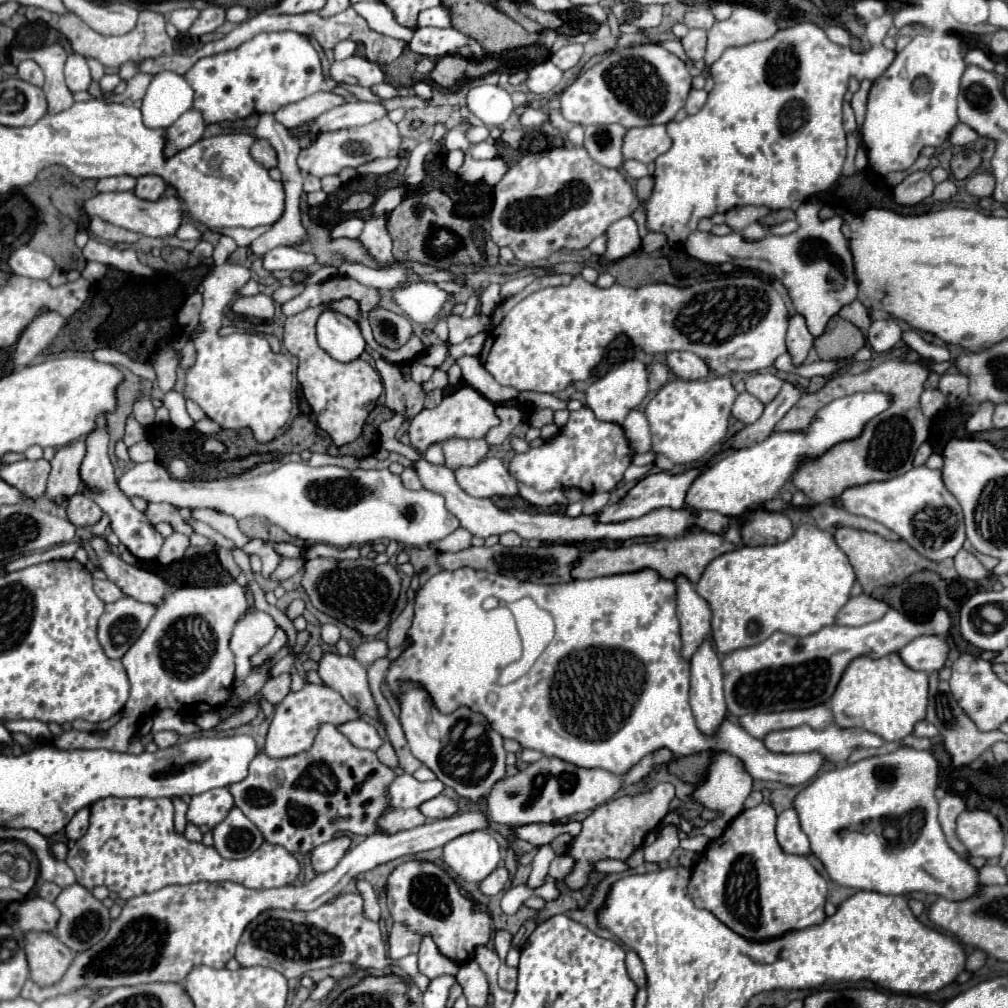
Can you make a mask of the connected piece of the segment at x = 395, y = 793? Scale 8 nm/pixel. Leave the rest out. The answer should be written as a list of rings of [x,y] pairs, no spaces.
[[[404,773],[398,775],[390,787],[388,787],[388,795],[394,807],[420,807],[424,801],[438,797],[444,791],[444,783],[440,779],[434,781],[416,781],[412,775]]]

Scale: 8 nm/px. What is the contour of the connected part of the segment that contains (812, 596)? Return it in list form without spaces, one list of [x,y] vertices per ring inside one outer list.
[[[804,523],[784,543],[740,547],[716,557],[702,573],[696,591],[710,603],[716,651],[732,653],[742,647],[758,645],[776,631],[806,637],[820,631],[826,625],[832,625],[836,613],[850,599],[850,587],[854,585],[854,581],[856,581],[854,569],[848,563],[846,553],[836,545],[834,533],[824,531],[812,523]]]

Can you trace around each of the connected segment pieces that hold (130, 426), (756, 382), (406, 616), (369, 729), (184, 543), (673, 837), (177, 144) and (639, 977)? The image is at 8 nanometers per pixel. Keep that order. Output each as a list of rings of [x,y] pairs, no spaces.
[[[130,417],[128,419],[128,423],[126,423],[126,435],[124,435],[124,443],[130,447],[130,445],[134,445],[134,443],[138,443],[138,441],[142,441],[142,439],[146,439],[146,433],[144,433],[144,427],[134,419],[134,417]]]
[[[756,373],[746,379],[746,391],[762,403],[770,403],[782,389],[782,377],[776,373]]]
[[[410,601],[410,603],[404,607],[404,611],[392,621],[392,625],[390,625],[390,629],[388,629],[388,639],[386,639],[386,643],[388,643],[390,649],[400,647],[400,645],[404,643],[406,633],[408,633],[410,625],[412,625],[412,617],[414,617],[414,603]]]
[[[364,719],[344,723],[344,725],[340,725],[338,729],[352,741],[352,745],[362,747],[362,749],[378,751],[378,749],[382,747],[382,743],[384,743],[384,739],[382,739],[380,733],[376,731],[376,727],[370,725],[370,723],[366,723]]]
[[[172,533],[170,537],[164,539],[162,551],[160,551],[160,555],[156,557],[156,563],[160,563],[160,565],[170,565],[172,561],[182,559],[182,557],[184,557],[184,551],[186,551],[188,545],[190,545],[190,541],[188,541],[186,535]]]
[[[666,825],[666,827],[660,831],[660,837],[656,839],[656,843],[652,843],[650,847],[644,847],[644,857],[646,857],[648,863],[666,861],[678,845],[680,845],[678,829],[676,829],[674,825]]]
[[[190,109],[180,116],[180,119],[166,129],[166,145],[164,145],[164,155],[172,157],[178,153],[178,149],[186,149],[194,145],[202,133],[204,133],[204,119],[198,111]]]
[[[626,951],[626,971],[628,971],[628,977],[636,983],[636,987],[646,987],[644,965],[634,951]]]

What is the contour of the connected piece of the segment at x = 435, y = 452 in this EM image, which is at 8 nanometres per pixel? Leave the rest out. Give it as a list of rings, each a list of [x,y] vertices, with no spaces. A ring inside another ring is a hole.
[[[436,443],[436,445],[432,445],[426,453],[424,453],[424,459],[426,461],[430,461],[430,463],[434,463],[434,465],[444,465],[444,455],[442,455],[442,447]]]

